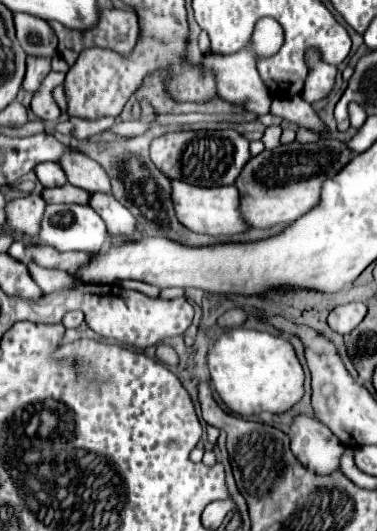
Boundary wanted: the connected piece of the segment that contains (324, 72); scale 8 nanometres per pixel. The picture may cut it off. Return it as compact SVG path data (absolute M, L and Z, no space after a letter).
M308 51L306 57L310 63L310 75L306 79L306 91L302 91L302 97L308 103L314 103L330 93L336 79L336 67L322 63L318 51Z

